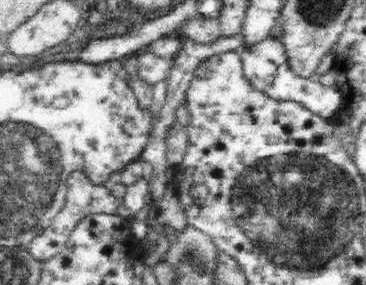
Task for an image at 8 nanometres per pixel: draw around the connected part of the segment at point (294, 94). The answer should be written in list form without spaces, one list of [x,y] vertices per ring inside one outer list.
[[[269,37],[252,49],[239,51],[243,62],[243,73],[253,89],[277,102],[296,102],[327,119],[335,114],[342,104],[341,93],[335,83],[320,83],[294,74],[285,57],[285,49],[278,38]]]

